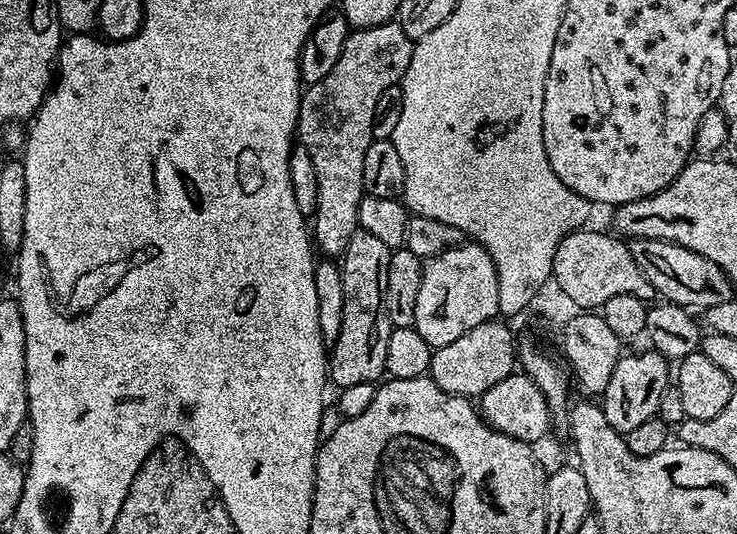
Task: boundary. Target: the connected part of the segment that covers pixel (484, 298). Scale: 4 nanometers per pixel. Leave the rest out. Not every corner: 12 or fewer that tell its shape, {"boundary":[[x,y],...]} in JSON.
{"boundary":[[475,242],[431,256],[415,327],[433,350],[497,319],[500,279]]}

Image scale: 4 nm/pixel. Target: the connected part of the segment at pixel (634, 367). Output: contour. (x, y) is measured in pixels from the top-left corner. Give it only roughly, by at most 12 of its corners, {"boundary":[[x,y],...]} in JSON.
{"boundary":[[621,355],[602,397],[621,434],[659,413],[669,361]]}

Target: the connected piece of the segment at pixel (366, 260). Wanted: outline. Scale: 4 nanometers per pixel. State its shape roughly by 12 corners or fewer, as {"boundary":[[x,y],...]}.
{"boundary":[[357,230],[339,261],[337,389],[385,375],[393,249]]}

